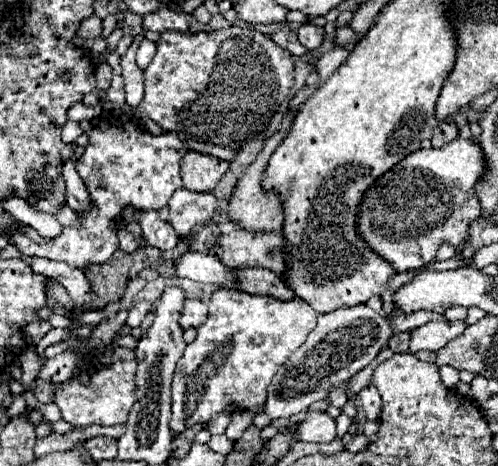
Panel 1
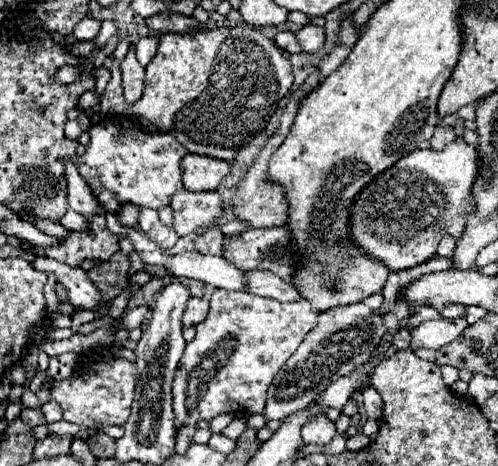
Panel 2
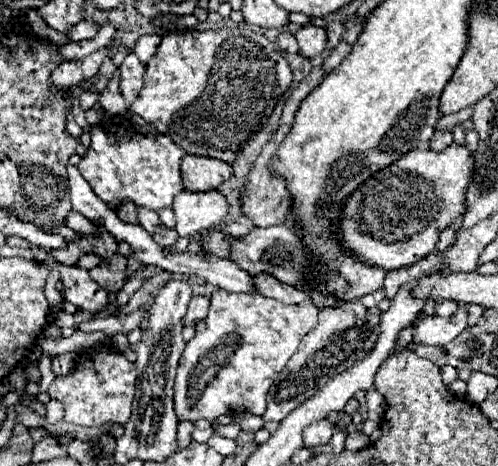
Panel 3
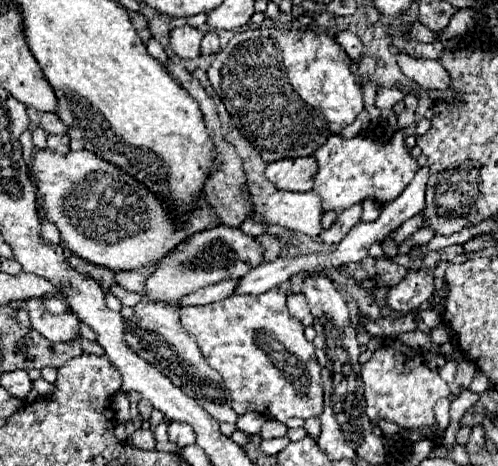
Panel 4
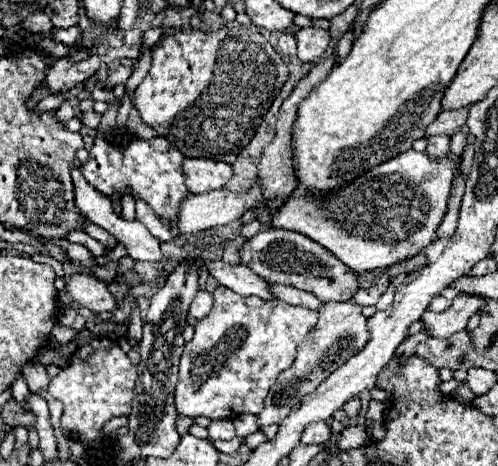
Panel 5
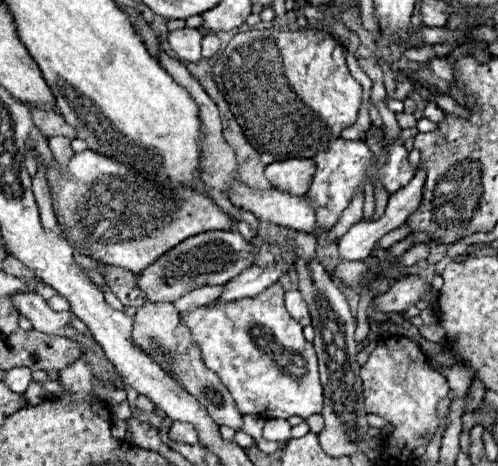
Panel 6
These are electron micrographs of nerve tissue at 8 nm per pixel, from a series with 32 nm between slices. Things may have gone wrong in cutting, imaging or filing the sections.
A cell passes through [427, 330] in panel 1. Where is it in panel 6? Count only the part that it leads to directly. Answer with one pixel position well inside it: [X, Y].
[30, 305]

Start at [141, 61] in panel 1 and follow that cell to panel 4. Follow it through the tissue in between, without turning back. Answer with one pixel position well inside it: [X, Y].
[353, 49]

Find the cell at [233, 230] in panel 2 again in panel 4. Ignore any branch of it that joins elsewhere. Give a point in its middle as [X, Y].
[252, 228]

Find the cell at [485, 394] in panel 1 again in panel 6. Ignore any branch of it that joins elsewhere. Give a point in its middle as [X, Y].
[17, 379]

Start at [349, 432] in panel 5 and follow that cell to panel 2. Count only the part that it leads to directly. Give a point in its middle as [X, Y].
[359, 442]

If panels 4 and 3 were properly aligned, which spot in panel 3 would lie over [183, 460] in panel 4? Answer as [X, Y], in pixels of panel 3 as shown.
[314, 460]

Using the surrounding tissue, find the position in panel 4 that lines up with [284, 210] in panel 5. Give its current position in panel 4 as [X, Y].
[213, 210]

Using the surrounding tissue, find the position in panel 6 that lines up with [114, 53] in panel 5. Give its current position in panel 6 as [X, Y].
[383, 53]

